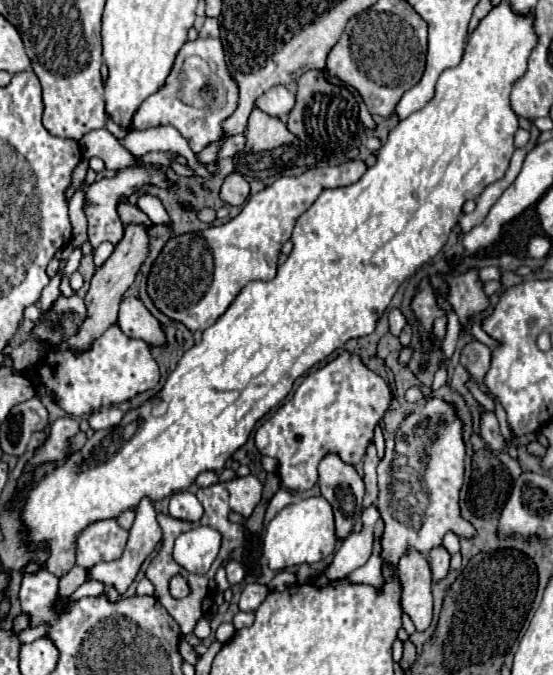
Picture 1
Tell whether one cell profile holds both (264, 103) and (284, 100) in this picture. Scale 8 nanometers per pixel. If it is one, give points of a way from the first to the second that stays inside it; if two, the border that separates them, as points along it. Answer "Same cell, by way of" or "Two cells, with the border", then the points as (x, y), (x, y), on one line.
Same cell, by way of (274, 103)

